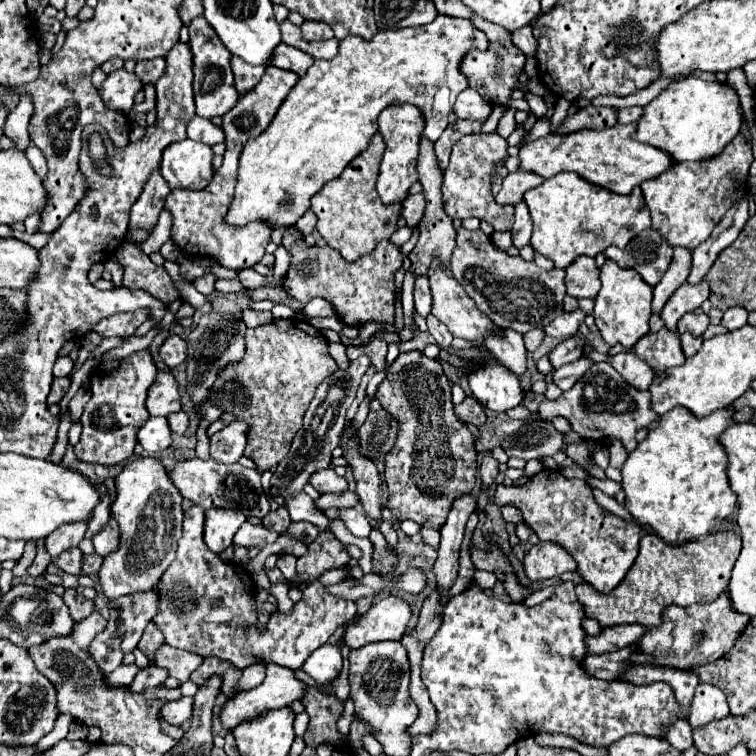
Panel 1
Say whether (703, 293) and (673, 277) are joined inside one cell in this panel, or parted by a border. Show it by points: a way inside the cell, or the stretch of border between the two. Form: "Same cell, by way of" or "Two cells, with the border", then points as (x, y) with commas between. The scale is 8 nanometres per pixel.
Two cells, with the border (660, 314), (672, 293), (675, 293), (676, 289), (687, 280)

